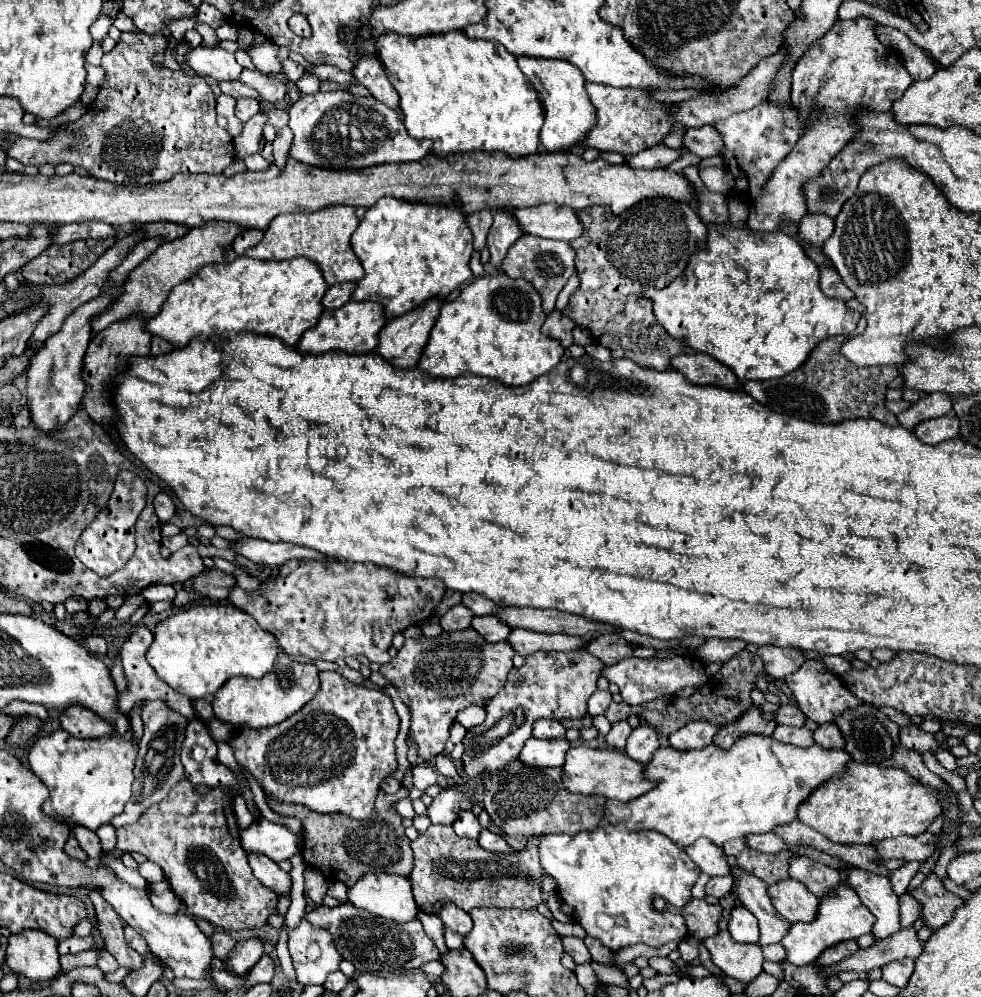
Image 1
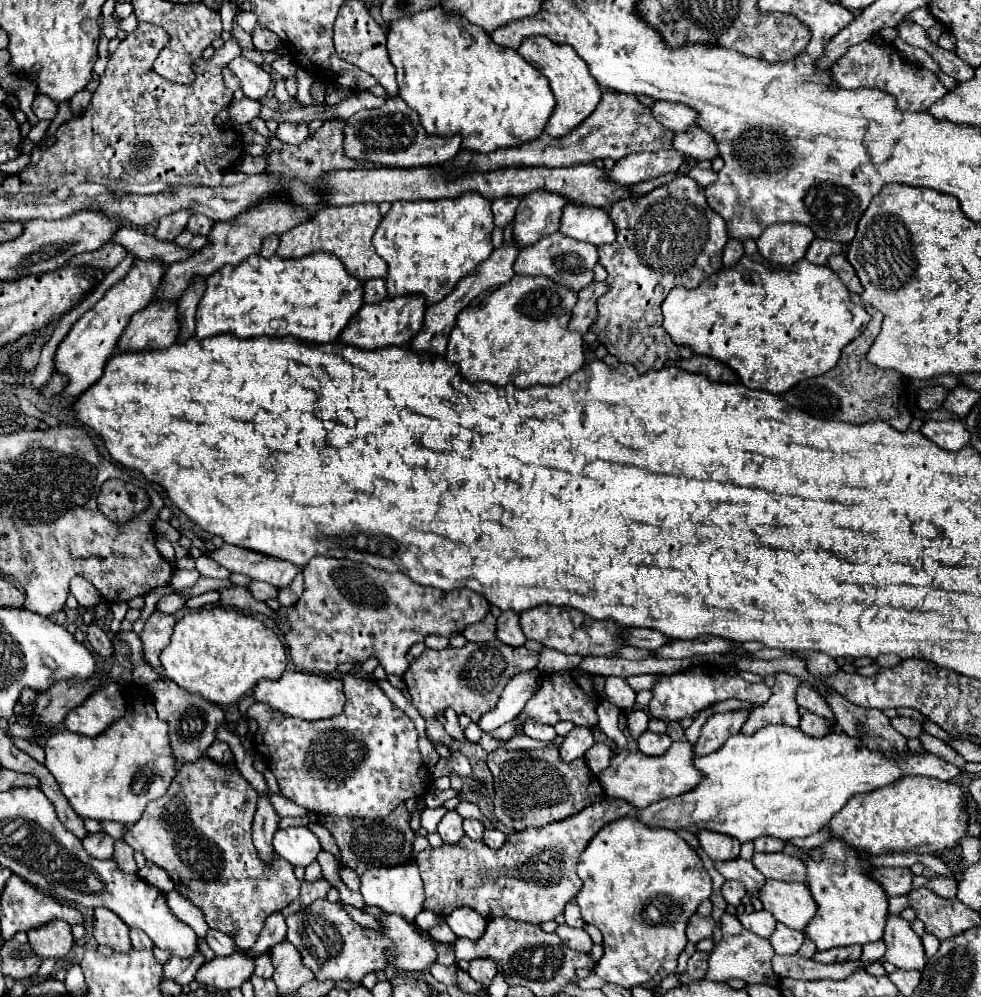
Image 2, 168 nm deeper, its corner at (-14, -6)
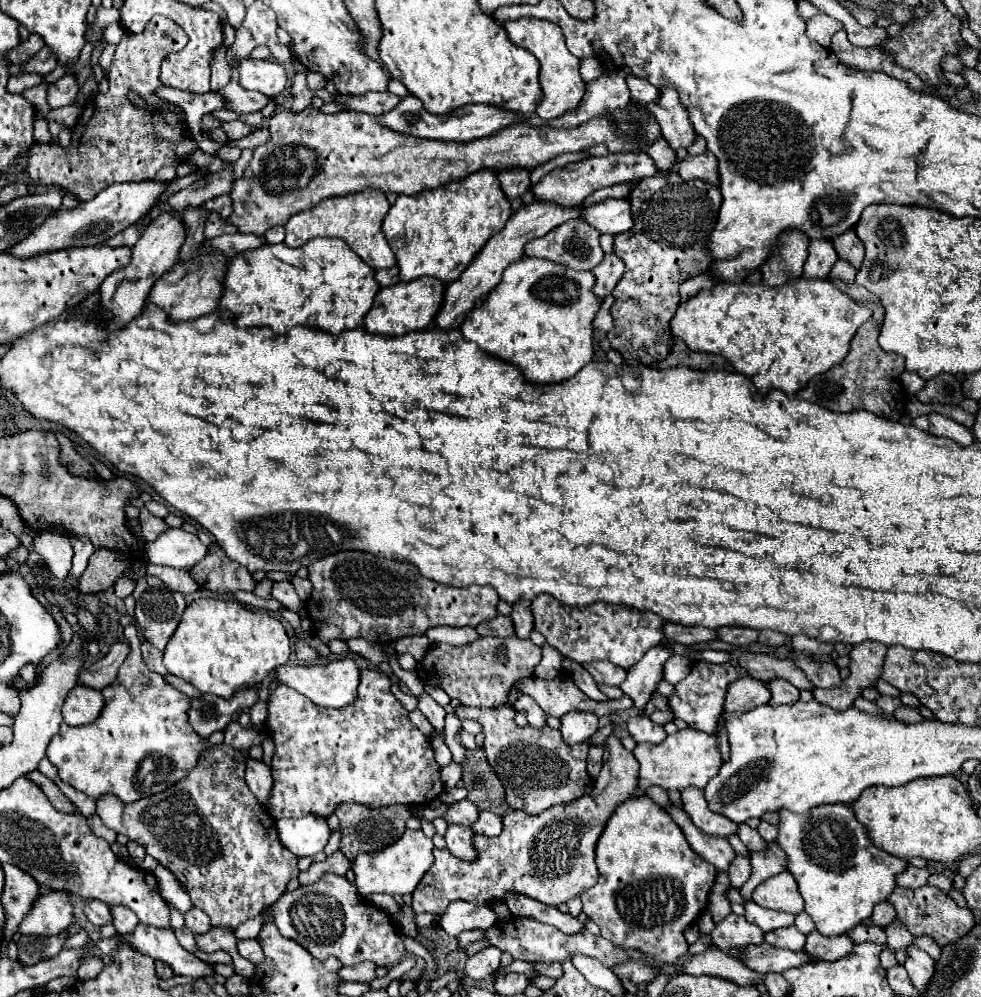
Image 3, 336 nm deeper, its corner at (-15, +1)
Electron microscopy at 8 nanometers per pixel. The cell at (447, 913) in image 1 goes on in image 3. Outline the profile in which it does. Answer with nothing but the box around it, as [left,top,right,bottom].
[440,901,496,937]

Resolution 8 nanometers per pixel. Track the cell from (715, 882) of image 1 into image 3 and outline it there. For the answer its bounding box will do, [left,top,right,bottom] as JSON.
[728,853,750,887]

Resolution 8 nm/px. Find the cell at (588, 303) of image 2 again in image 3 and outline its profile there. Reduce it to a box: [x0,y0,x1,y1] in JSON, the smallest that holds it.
[592,253,624,297]

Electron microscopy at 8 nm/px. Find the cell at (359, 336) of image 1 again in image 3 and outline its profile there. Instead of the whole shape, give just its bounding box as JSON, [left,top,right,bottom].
[364,277,446,335]

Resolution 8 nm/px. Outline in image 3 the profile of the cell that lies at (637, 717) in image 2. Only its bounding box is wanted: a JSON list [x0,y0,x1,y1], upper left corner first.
[620,643,672,709]

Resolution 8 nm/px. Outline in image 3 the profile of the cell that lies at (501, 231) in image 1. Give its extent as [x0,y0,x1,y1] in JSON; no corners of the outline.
[532,151,656,207]

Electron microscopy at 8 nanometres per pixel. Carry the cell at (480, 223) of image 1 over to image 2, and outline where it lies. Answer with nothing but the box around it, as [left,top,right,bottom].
[493,198,519,228]

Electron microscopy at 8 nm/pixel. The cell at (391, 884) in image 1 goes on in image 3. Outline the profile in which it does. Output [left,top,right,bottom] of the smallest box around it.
[352,829,434,897]

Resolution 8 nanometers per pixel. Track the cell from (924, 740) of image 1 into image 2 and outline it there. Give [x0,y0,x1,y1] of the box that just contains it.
[891,716,925,738]

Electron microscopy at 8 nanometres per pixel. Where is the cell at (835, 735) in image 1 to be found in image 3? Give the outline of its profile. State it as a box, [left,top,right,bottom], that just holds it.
[738,655,814,689]

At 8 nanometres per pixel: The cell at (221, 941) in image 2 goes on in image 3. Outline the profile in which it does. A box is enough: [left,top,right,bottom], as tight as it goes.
[184,909,210,935]

